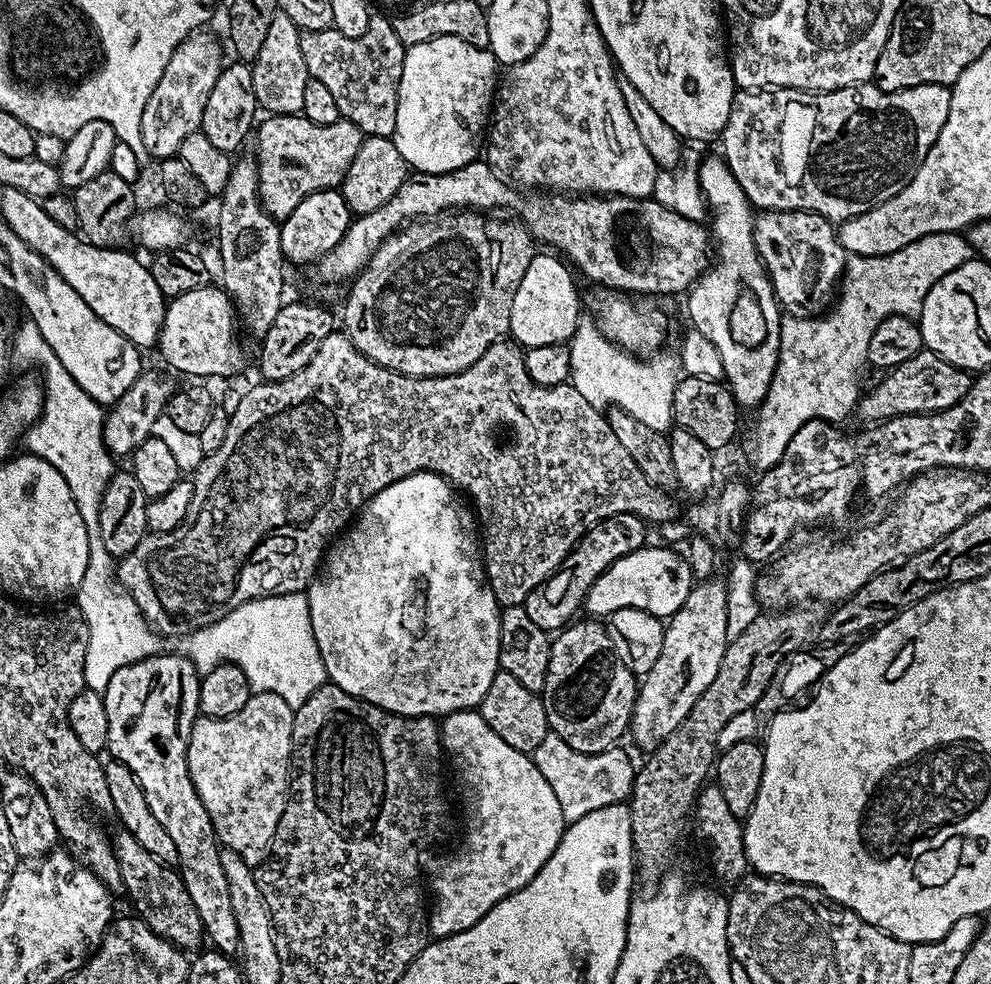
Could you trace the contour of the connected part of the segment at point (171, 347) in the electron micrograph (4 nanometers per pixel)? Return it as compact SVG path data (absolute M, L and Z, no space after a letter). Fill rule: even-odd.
M222 287L190 290L190 294L178 294L167 301L158 353L173 368L173 373L185 372L192 376L188 378L232 376L240 368L240 356L236 353L236 328L238 330L237 310Z

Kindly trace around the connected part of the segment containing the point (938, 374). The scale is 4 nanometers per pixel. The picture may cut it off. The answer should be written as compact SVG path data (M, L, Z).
M921 350L918 354L914 354L914 358L906 358L906 362L891 369L885 376L888 377L877 388L870 392L865 391L858 401L858 416L861 416L864 422L879 422L888 420L892 416L918 416L925 412L941 412L954 406L962 398L966 398L973 381L973 377L965 369L954 366L938 354L927 350Z

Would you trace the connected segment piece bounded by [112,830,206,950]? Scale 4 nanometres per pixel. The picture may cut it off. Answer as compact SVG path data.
M123 830L117 833L112 840L112 848L118 858L123 891L128 891L128 896L136 907L135 915L144 920L146 926L154 930L154 934L158 934L163 940L169 940L175 948L199 949L201 947L199 944L205 943L206 940L202 918L198 918L198 910L190 899L190 893L186 890L179 871L171 863L142 850L134 834Z

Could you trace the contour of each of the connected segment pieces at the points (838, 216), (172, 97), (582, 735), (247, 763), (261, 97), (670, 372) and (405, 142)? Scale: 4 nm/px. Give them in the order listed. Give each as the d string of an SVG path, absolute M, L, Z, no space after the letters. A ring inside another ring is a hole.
M875 82L851 84L845 88L836 88L832 92L804 92L801 88L774 88L771 90L740 90L732 100L730 118L722 133L724 153L722 159L727 164L730 174L744 191L744 197L756 210L771 210L773 212L817 212L833 222L843 222L886 202L886 198L894 198L898 190L902 190L914 178L918 166L926 158L930 146L938 138L942 126L946 122L946 114L950 110L951 87L943 84L923 84L907 88L901 92L887 92Z
M197 30L187 36L170 54L170 62L166 62L166 70L162 70L162 78L158 78L158 86L154 86L154 94L150 94L150 102L142 110L142 146L145 153L153 156L156 162L177 155L183 140L190 134L200 131L202 110L206 110L206 102L210 98L210 90L214 90L214 82L218 82L218 74L225 63L220 53L220 44L208 33L208 30Z
M583 619L555 633L542 699L549 729L566 746L582 754L598 754L617 747L629 731L638 695L638 677L623 659L616 657L609 629L605 625L604 629L599 619Z
M257 692L246 706L242 706L242 710L238 710L238 714L230 714L226 718L199 715L190 730L190 778L194 782L194 790L198 790L198 798L202 798L202 806L206 806L206 814L210 814L216 838L225 849L236 852L253 866L263 864L270 855L272 839L290 791L293 715L293 708L282 702L278 694Z
M277 10L267 30L266 42L258 51L256 60L250 64L256 102L265 113L277 116L303 113L302 98L310 77L306 70L306 58L302 58L300 33L301 29L297 28L294 21L285 12Z
M590 314L581 315L580 320L576 323L575 334L569 340L568 345L571 350L569 383L578 394L581 394L582 398L586 399L586 402L600 411L609 406L618 406L628 412L630 416L634 416L638 422L643 422L656 431L667 433L668 428L673 427L673 394L677 382L682 376L680 357L675 351L661 350L645 358L628 353L623 348L609 342L601 334L595 317Z
M439 36L430 42L418 42L405 51L402 78L398 86L398 110L396 111L396 134L394 139L398 146L398 154L402 154L402 158L407 162L409 169L418 172L449 172L450 170L458 170L472 160L477 159L476 143L479 140L481 143L482 133L489 123L490 113L494 107L494 97L498 91L498 72L496 76L496 71L498 71L498 65L491 50L470 46L470 42L462 42L462 38L454 38L453 36Z

